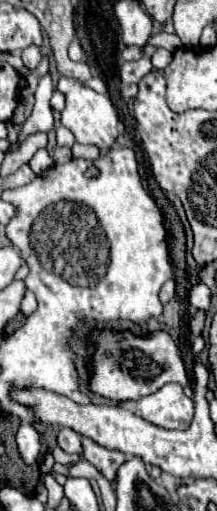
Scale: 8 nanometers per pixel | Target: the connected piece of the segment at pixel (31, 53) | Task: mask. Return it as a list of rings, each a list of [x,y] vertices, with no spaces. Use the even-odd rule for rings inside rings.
[[[26,47],[26,49],[22,51],[22,61],[24,61],[24,67],[28,67],[30,71],[38,67],[40,59],[42,59],[42,55],[40,55],[40,49],[38,49],[38,47]]]

